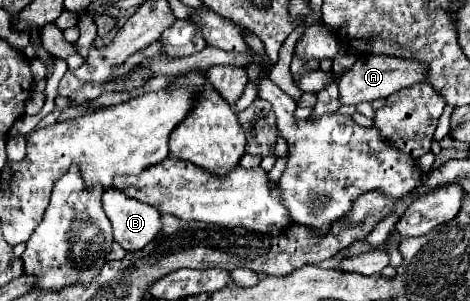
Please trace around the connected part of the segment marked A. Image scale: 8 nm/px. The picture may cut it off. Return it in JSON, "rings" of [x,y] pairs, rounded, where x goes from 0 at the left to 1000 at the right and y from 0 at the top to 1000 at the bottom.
{"rings":[[[777,183],[764,189],[760,209],[726,249],[726,342],[730,349],[760,349],[768,336],[794,336],[794,329],[823,329],[828,316],[874,289],[883,276],[896,276],[909,249],[909,223],[900,223],[896,203],[832,189],[832,183]]]}

